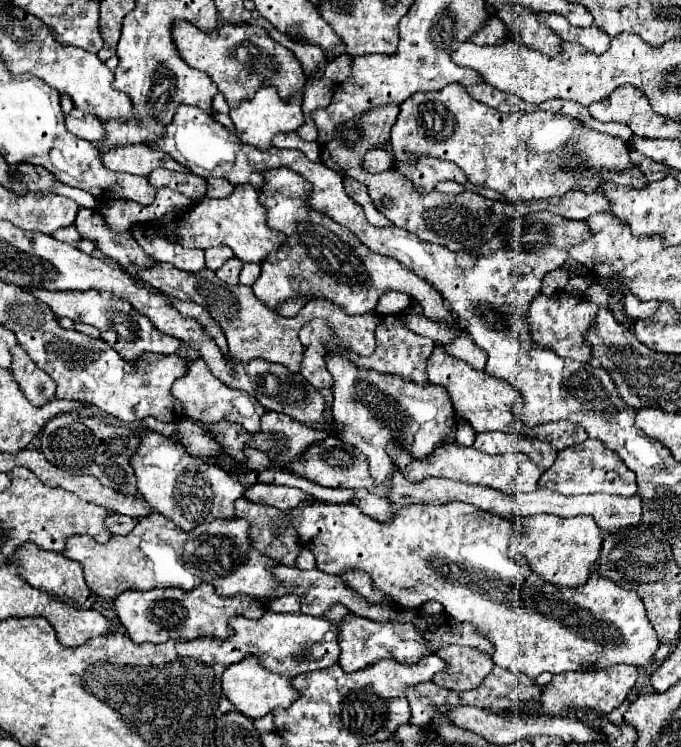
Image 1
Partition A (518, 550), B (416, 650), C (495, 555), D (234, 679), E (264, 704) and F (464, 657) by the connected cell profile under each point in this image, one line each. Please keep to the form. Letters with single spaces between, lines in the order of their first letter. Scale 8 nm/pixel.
A
B
C
D E
F

